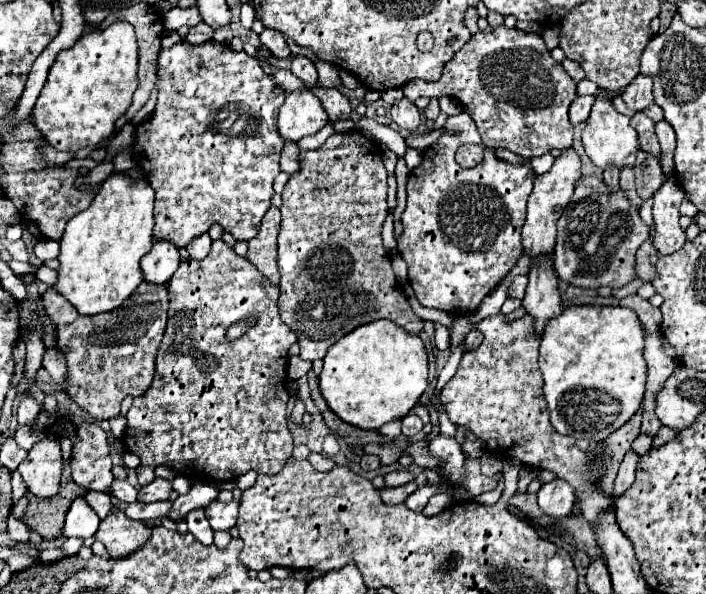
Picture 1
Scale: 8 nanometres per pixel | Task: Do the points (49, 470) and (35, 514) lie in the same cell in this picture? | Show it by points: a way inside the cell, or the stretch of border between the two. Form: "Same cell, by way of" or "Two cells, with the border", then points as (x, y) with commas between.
Two cells, with the border (31, 495), (33, 495), (33, 497), (43, 499), (50, 499), (56, 497), (59, 494), (61, 488), (61, 479), (65, 474), (65, 467)

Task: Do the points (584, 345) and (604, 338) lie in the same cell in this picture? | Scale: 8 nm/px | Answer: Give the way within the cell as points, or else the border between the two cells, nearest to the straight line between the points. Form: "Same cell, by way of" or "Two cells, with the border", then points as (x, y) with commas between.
Same cell, by way of (594, 345)

